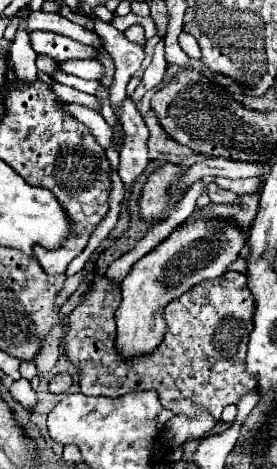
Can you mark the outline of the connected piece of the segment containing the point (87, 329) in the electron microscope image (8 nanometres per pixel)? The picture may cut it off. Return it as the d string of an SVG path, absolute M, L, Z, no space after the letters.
M229 270L222 277L203 280L201 284L193 286L191 290L187 290L183 296L177 298L177 302L171 302L171 304L167 306L167 310L165 310L165 320L167 320L169 330L167 330L167 336L165 336L163 344L159 346L159 350L155 350L151 356L133 358L133 360L127 360L127 362L123 362L123 360L117 356L117 350L115 350L115 320L113 320L113 314L115 314L115 310L119 308L119 302L121 302L121 290L119 290L119 286L111 284L105 276L99 276L99 278L95 278L95 280L91 282L89 292L87 292L85 298L81 300L81 304L71 312L71 324L67 326L67 336L63 338L61 346L67 350L71 362L79 368L81 386L83 386L83 394L85 394L85 396L109 396L109 398L119 398L119 396L123 396L123 394L127 394L127 392L131 392L131 390L155 390L155 392L159 394L161 406L167 408L167 410L171 410L173 414L197 416L197 414L201 414L203 410L209 410L215 418L221 418L221 412L223 412L223 408L225 408L227 404L235 404L243 394L247 394L247 392L251 392L251 390L255 388L255 378L251 378L251 374L247 374L247 370L245 370L249 334L251 334L251 326L253 326L251 314L255 312L255 298L251 298L251 290L247 287L247 277L245 274Z

